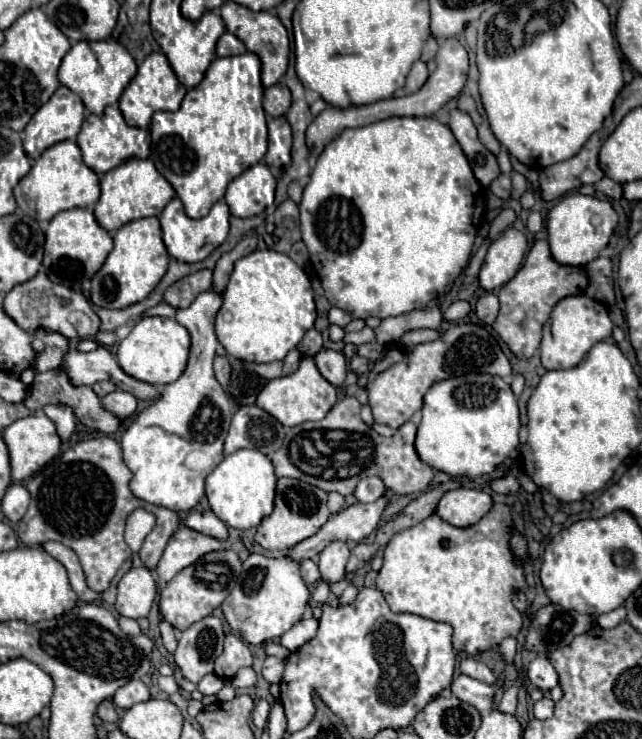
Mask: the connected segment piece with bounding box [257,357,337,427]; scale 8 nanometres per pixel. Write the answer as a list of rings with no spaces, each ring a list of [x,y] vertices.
[[[303,357],[301,365],[295,373],[291,373],[287,377],[271,379],[257,395],[257,405],[261,409],[265,409],[267,413],[271,413],[273,417],[277,417],[277,421],[281,421],[285,427],[293,427],[303,421],[321,419],[335,403],[337,403],[335,401],[335,387],[327,379],[321,377],[321,373],[317,371],[311,357]]]

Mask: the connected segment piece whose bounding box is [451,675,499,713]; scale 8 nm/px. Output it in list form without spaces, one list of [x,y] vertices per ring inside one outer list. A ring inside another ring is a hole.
[[[467,675],[455,677],[453,685],[451,685],[453,695],[459,697],[461,701],[471,703],[479,713],[485,713],[485,707],[487,707],[487,713],[491,711],[493,695],[495,695],[497,689],[499,689],[499,685],[485,685],[485,683],[475,681],[475,679],[467,677]]]

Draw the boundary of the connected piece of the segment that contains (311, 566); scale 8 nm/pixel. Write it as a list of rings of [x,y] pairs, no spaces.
[[[303,561],[301,563],[301,577],[303,577],[303,581],[305,581],[305,585],[315,585],[319,579],[321,579],[321,575],[319,575],[319,569],[317,569],[317,563],[315,561]]]

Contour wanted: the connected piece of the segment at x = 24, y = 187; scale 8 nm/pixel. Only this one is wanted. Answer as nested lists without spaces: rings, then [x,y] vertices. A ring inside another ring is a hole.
[[[61,141],[49,147],[31,167],[31,171],[17,183],[15,187],[17,207],[41,221],[51,221],[57,213],[75,209],[75,207],[91,207],[99,201],[99,177],[93,169],[83,163],[81,149],[73,141]]]

